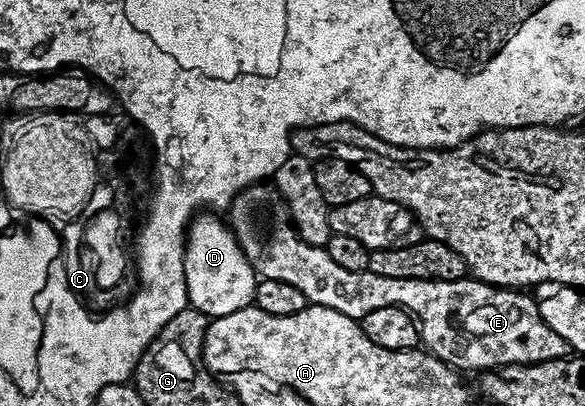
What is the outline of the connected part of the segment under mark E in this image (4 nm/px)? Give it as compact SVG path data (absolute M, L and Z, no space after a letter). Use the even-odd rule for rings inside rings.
M261 181L239 190L230 215L231 229L260 279L286 281L286 285L301 291L309 304L329 307L357 321L364 320L366 313L374 313L374 309L403 307L415 318L423 346L453 369L479 373L490 367L563 359L569 354L565 339L558 337L540 316L539 302L523 290L497 289L475 277L434 281L378 277L369 270L342 269L325 248L302 241L288 217L283 197L271 182Z

